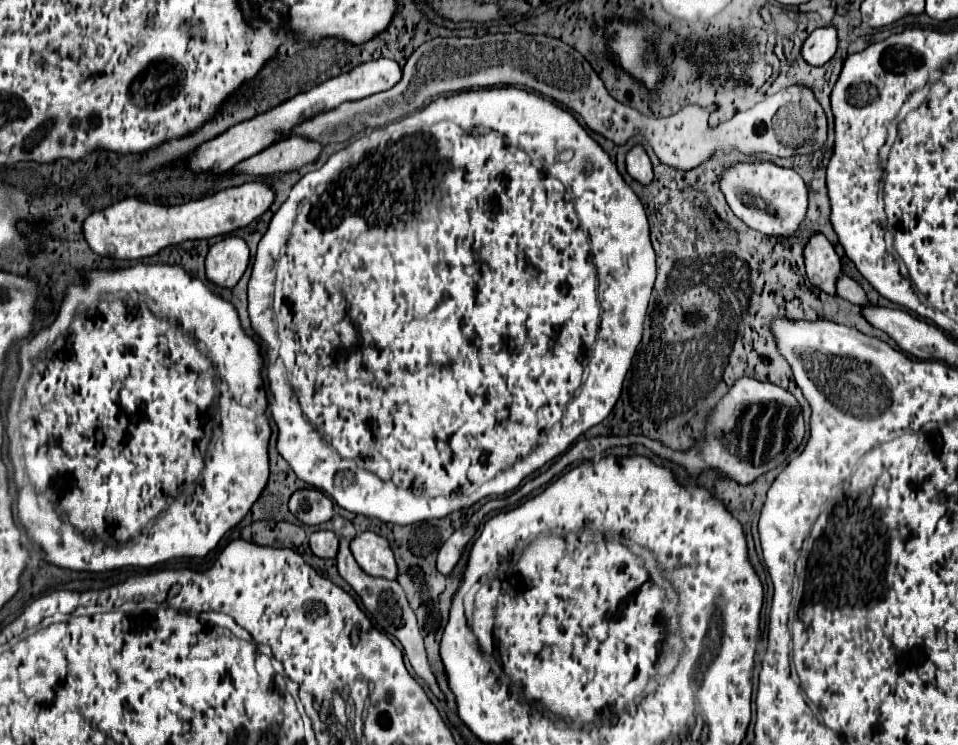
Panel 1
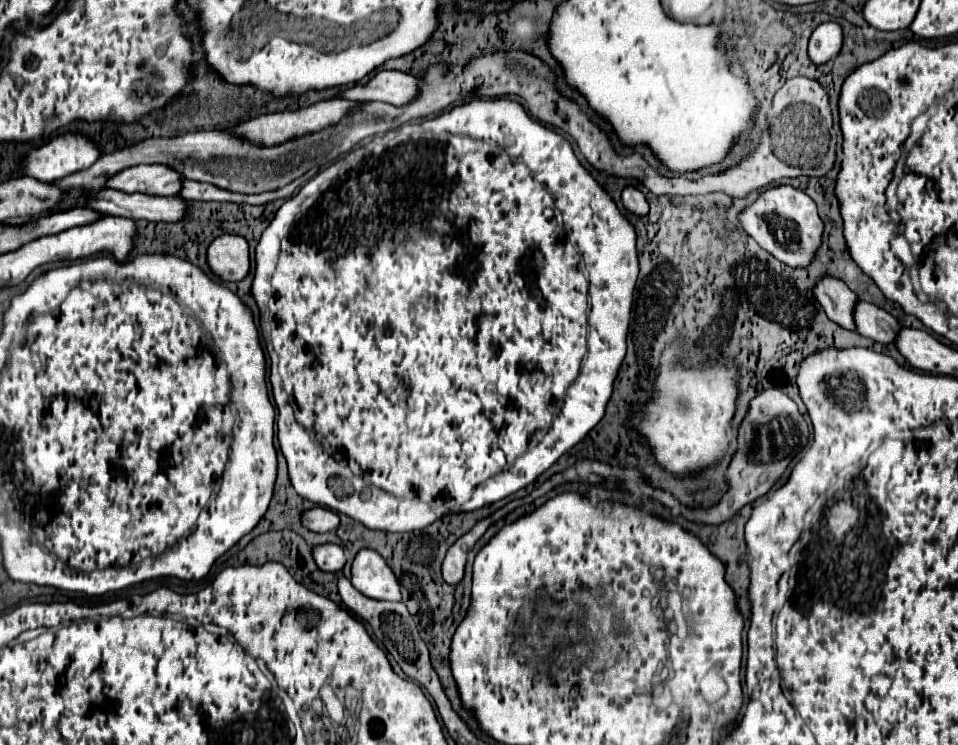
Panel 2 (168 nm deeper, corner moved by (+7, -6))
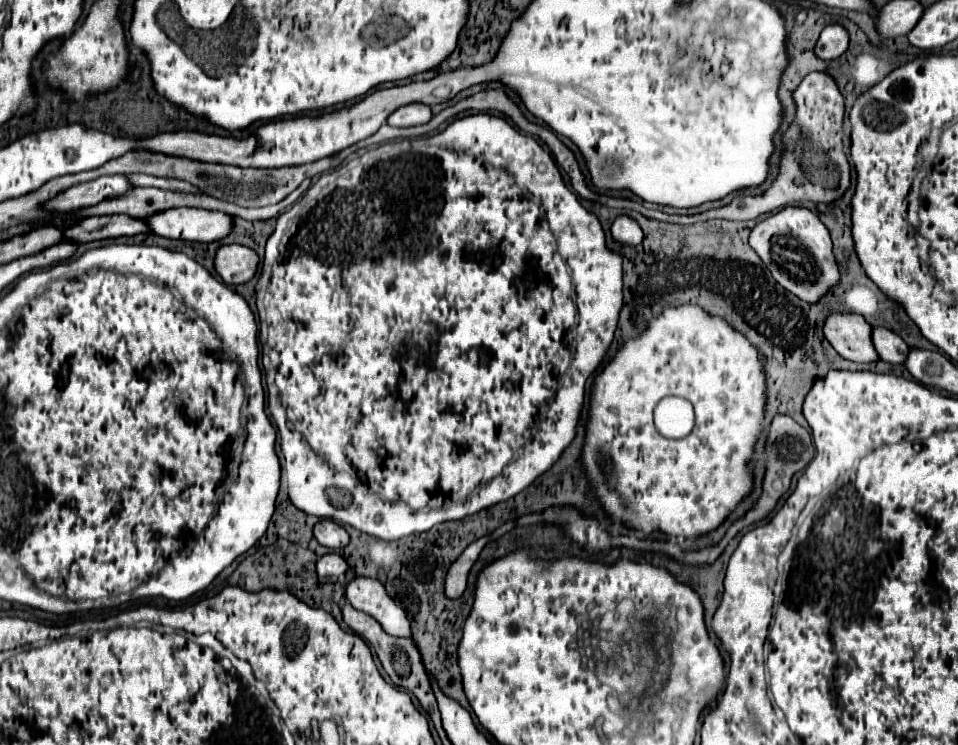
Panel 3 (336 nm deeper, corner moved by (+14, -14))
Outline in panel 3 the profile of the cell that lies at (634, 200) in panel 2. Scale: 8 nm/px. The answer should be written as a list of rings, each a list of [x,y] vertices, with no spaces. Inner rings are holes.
[[[624,214],[614,220],[610,230],[612,230],[612,236],[622,244],[640,244],[642,236],[644,236],[638,222],[630,216],[624,216]]]

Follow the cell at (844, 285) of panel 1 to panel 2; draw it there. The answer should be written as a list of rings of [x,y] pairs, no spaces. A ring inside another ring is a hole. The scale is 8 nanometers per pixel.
[[[859,302],[859,306],[855,306],[855,324],[861,336],[879,344],[895,344],[895,338],[901,330],[899,322],[889,312],[869,302]]]

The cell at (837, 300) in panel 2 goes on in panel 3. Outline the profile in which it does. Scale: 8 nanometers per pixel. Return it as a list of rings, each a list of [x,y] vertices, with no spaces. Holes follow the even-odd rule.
[[[832,312],[824,322],[824,336],[836,352],[852,362],[874,362],[878,354],[870,338],[872,326],[860,314]]]

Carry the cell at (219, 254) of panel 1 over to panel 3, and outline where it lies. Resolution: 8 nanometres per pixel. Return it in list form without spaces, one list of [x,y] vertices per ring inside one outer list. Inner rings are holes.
[[[224,244],[218,248],[214,268],[228,286],[248,282],[258,268],[258,254],[240,244]]]

